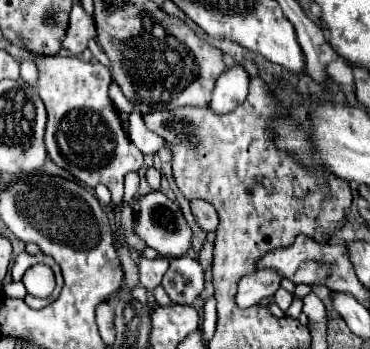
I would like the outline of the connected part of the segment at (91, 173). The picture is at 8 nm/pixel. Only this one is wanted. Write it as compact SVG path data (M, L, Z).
M37 57L37 69L39 69L39 85L37 93L41 95L45 107L47 107L47 153L51 161L65 171L69 171L77 181L81 181L87 187L95 187L97 183L103 183L113 191L113 203L119 205L123 199L123 177L129 171L139 171L143 165L143 153L127 139L125 131L121 129L119 115L111 99L107 97L107 87L111 83L109 71L101 63L85 63L77 57Z

